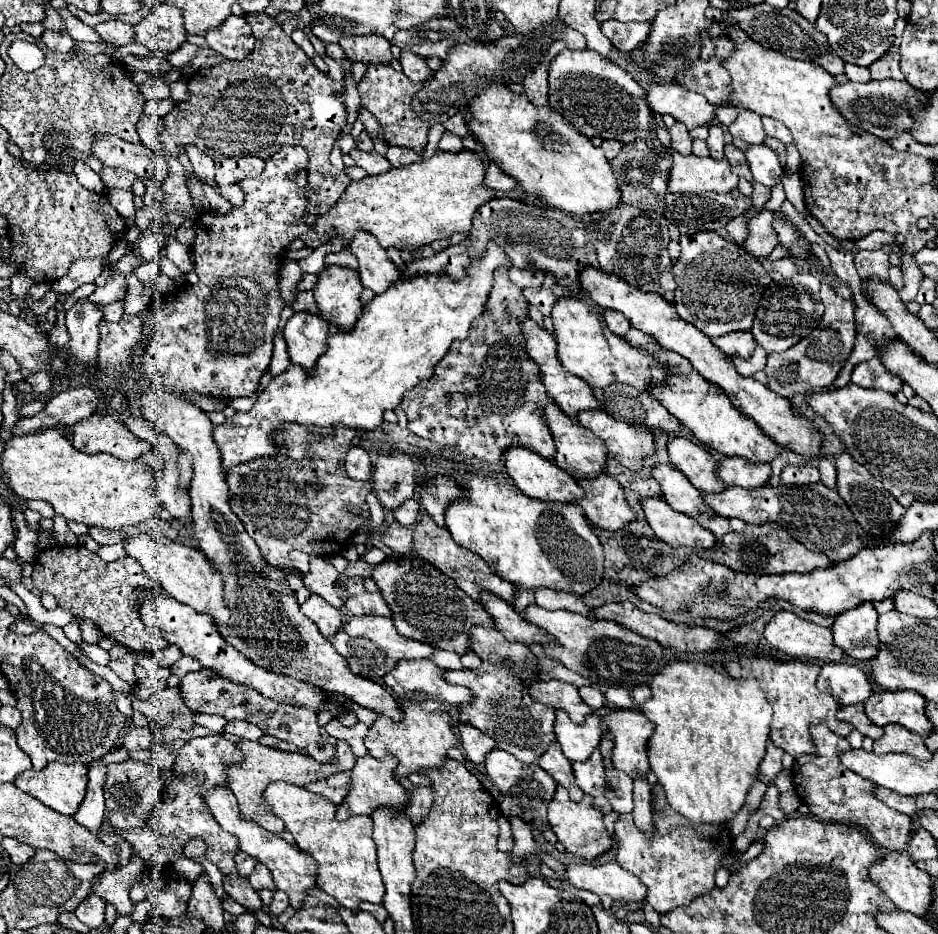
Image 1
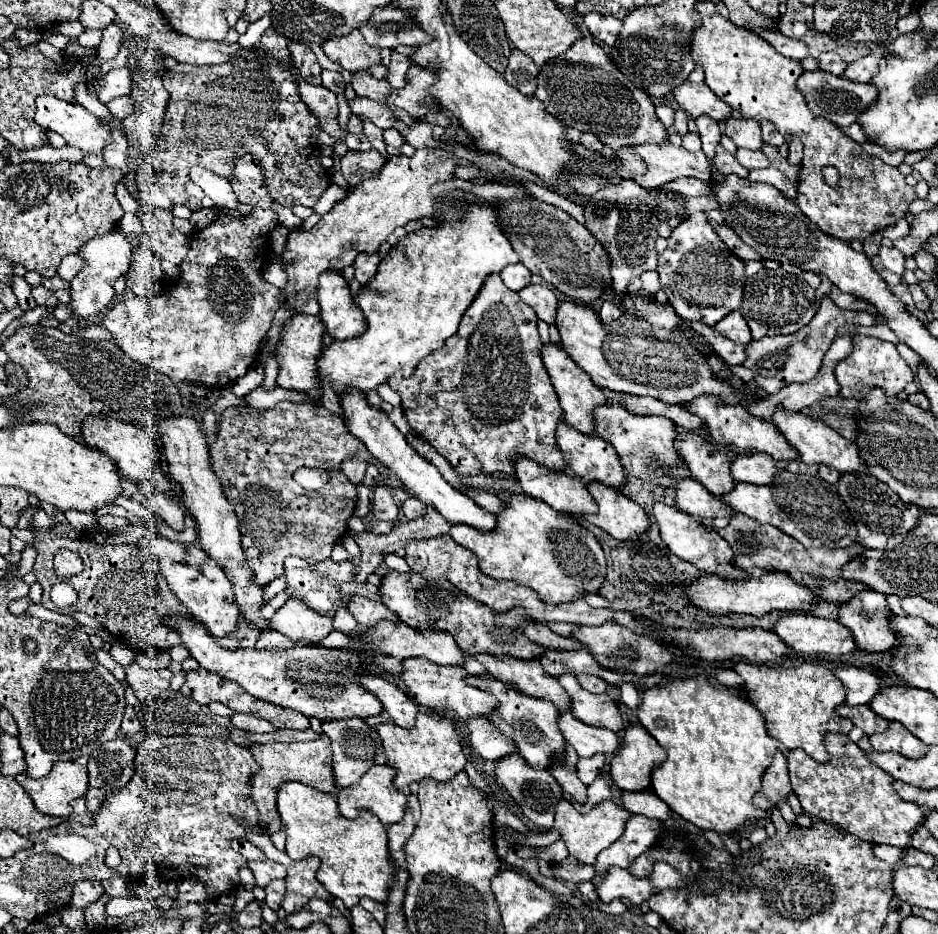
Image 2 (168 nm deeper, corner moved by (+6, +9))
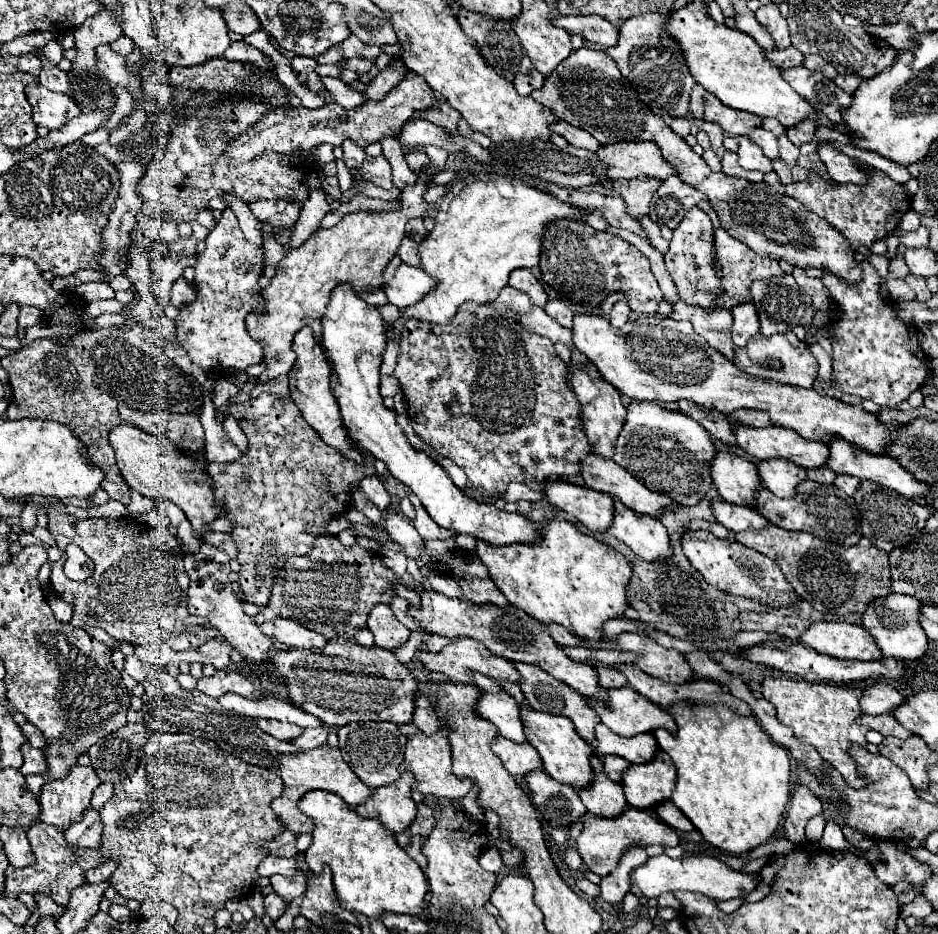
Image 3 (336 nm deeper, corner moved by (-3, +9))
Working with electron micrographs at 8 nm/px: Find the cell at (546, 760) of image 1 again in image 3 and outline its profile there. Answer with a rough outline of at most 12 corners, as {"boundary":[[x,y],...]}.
{"boundary":[[591,757],[595,779],[579,791],[589,813],[617,819],[627,807],[623,785]]}

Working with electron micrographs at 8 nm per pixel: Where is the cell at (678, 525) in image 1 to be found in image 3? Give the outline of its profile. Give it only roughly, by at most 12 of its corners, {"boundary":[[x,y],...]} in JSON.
{"boundary":[[687,531],[683,553],[705,581],[763,607],[799,597],[779,565],[733,539]]}

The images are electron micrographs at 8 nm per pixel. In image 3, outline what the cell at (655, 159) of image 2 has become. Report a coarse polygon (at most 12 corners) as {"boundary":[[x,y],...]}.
{"boundary":[[607,143],[595,155],[607,179],[667,179],[655,143]]}

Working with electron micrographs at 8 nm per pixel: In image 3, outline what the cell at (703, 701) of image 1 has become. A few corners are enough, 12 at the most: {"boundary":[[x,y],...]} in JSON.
{"boundary":[[725,705],[665,707],[671,801],[707,843],[765,843],[789,753]]}

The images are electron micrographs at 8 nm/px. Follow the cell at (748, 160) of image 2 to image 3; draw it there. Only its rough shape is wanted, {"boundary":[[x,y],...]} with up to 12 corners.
{"boundary":[[739,137],[739,165],[769,173],[771,161],[749,139]]}

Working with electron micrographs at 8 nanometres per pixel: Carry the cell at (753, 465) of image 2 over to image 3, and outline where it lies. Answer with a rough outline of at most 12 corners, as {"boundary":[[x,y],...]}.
{"boundary":[[787,459],[757,465],[763,485],[793,497],[807,471]]}

